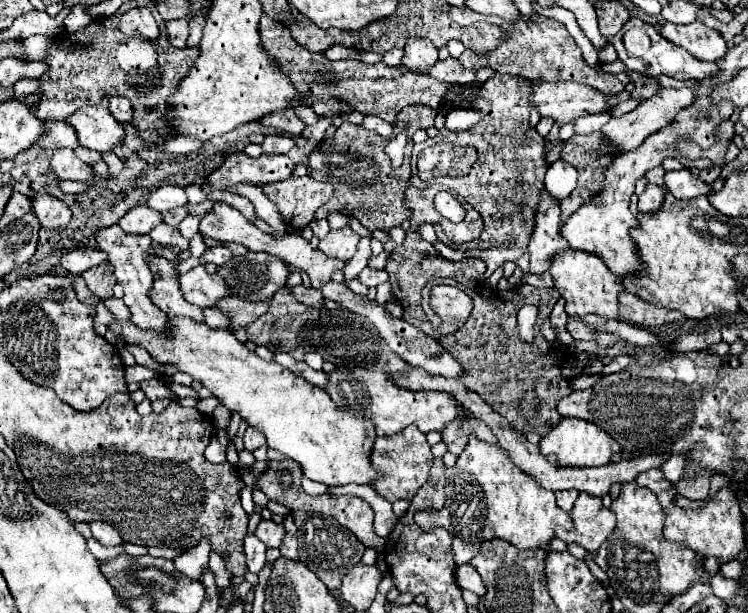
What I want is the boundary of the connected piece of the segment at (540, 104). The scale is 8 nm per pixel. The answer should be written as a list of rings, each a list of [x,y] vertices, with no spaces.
[[[545,83],[533,85],[531,107],[537,107],[543,117],[551,117],[555,127],[563,127],[589,113],[609,113],[609,97],[581,83]]]

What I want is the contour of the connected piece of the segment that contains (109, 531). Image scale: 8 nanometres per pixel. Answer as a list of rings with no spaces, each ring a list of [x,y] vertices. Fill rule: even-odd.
[[[93,521],[91,525],[91,531],[93,531],[93,537],[105,545],[105,547],[113,547],[113,545],[121,545],[123,539],[121,535],[117,533],[117,529],[113,529],[109,523],[99,523],[99,521]]]

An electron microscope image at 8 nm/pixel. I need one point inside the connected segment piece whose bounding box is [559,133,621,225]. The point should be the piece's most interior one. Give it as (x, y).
(582, 151)

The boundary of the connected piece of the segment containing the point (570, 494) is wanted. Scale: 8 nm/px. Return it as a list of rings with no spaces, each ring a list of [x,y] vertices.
[[[573,489],[573,491],[557,491],[557,493],[555,493],[555,497],[557,497],[557,505],[559,505],[563,511],[571,513],[577,495],[579,495],[579,491],[575,491],[575,489]]]

